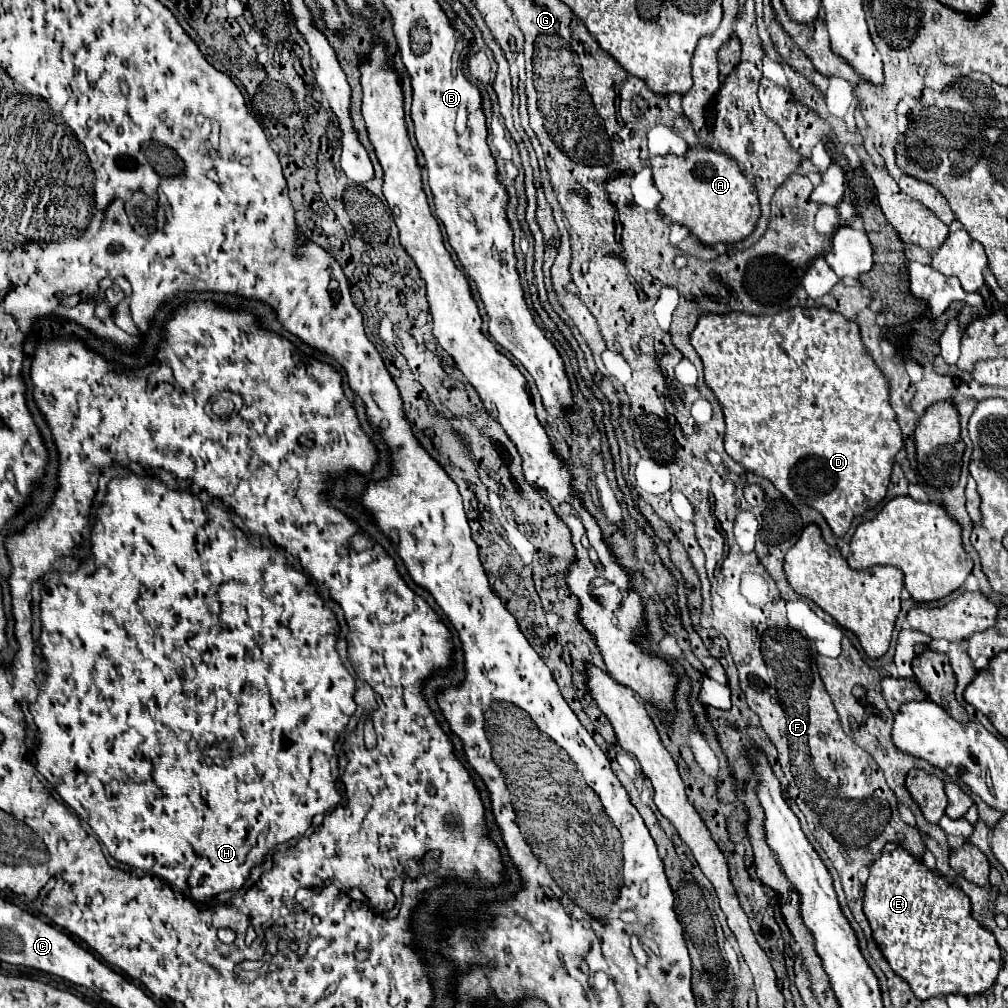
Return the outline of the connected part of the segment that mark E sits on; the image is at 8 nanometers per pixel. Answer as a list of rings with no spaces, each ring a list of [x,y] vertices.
[[[886,844],[880,858],[870,866],[870,876],[864,886],[864,914],[870,922],[872,938],[890,968],[908,982],[914,996],[920,1000],[946,994],[980,994],[994,984],[1002,968],[1002,952],[994,936],[970,916],[970,898],[960,888],[948,884],[938,872],[928,870],[898,844]]]

